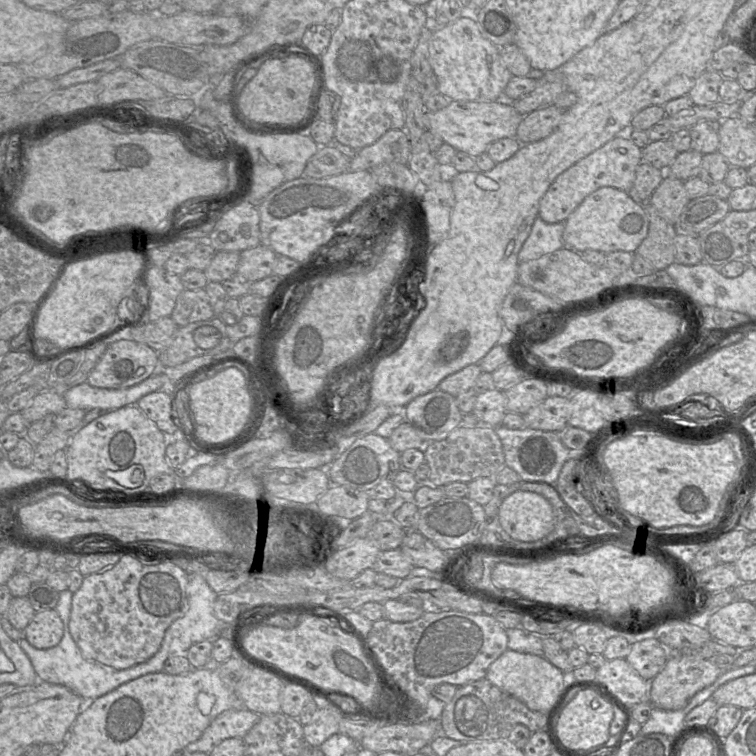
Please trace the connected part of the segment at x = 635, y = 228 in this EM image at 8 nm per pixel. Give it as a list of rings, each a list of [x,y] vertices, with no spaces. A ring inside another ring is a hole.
[[[601,187],[590,193],[565,220],[564,247],[574,251],[596,250],[636,252],[647,236],[649,220],[643,204],[635,202],[628,192]]]

